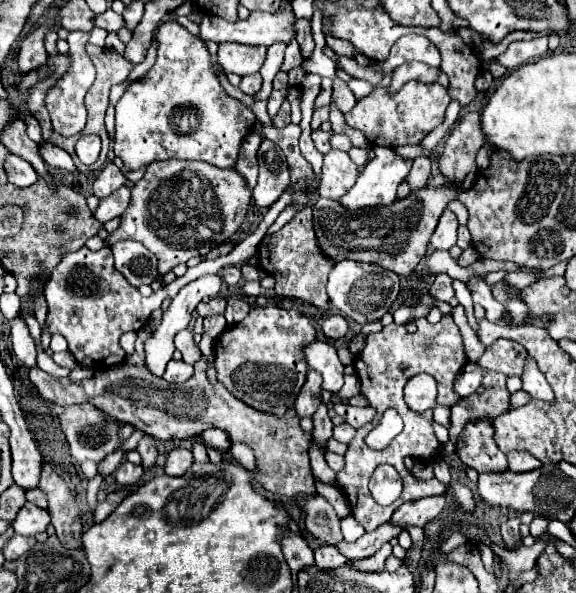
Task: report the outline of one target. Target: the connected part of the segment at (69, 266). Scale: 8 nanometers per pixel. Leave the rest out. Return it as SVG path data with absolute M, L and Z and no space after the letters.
M86 247L66 253L54 267L50 281L44 287L48 301L48 327L52 333L62 333L68 341L68 351L78 365L84 367L112 367L124 361L126 353L118 339L126 331L136 331L146 325L152 311L160 309L166 291L158 289L150 297L142 297L140 291L118 273L112 265L110 247L90 251Z

